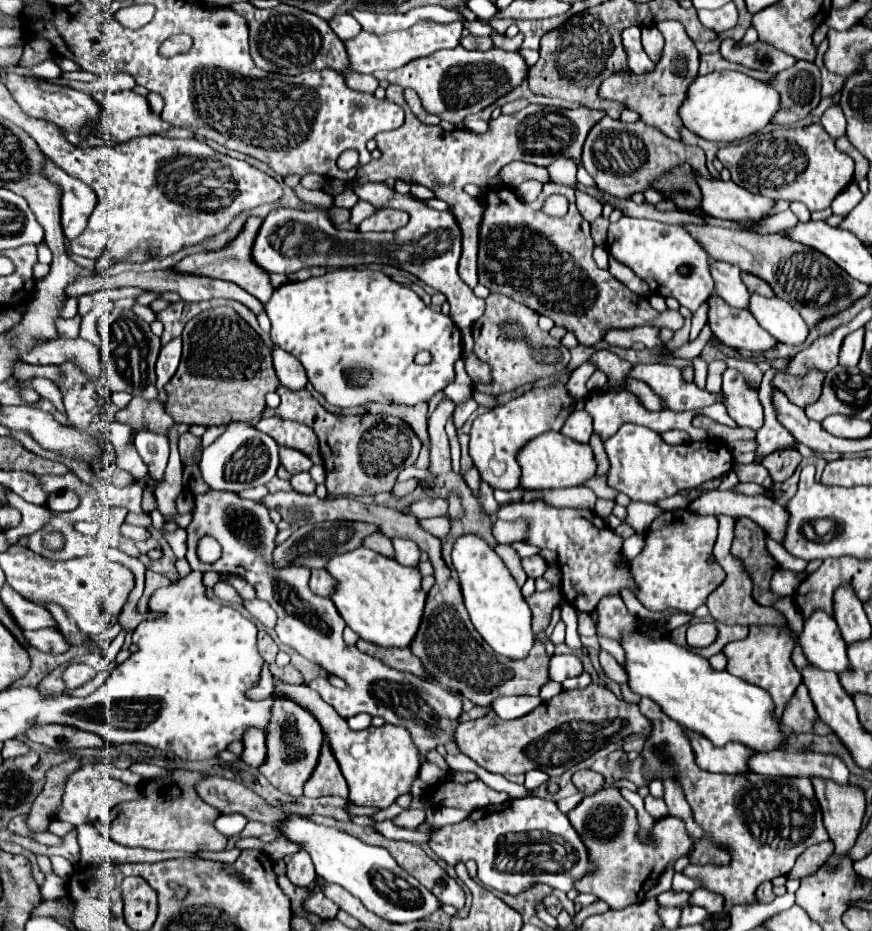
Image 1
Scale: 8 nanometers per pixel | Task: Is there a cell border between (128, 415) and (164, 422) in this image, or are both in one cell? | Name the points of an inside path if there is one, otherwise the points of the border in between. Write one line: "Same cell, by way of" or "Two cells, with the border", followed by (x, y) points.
Same cell, by way of (147, 420)

